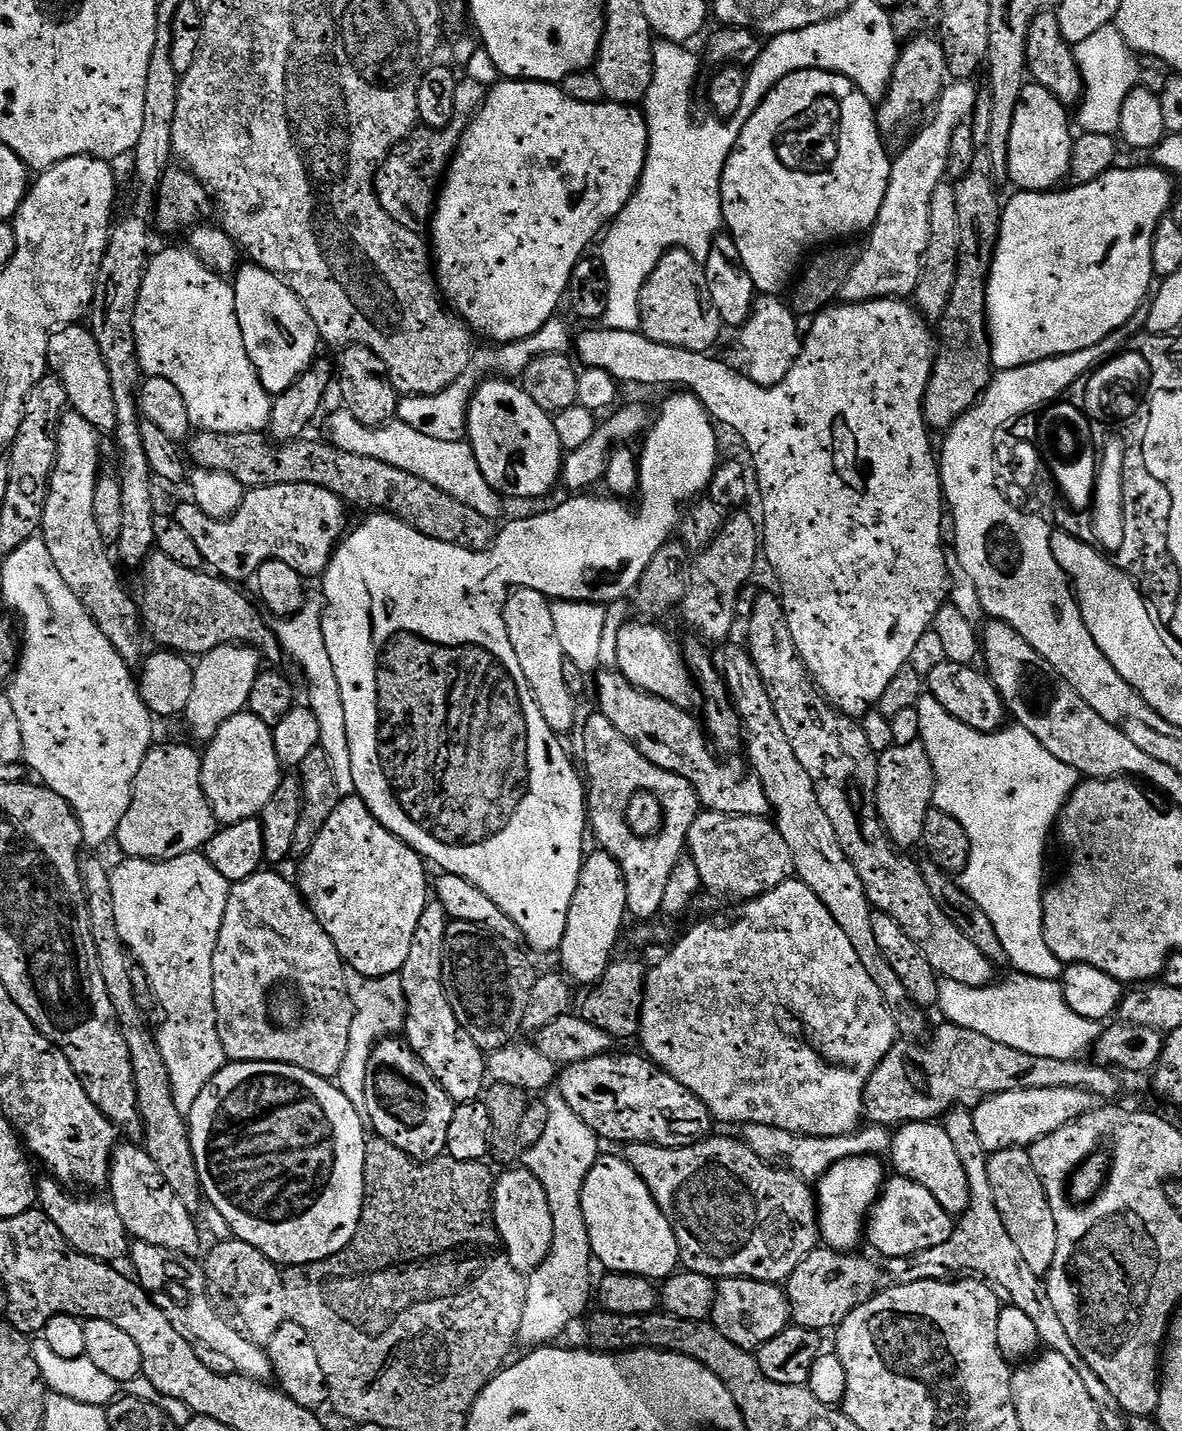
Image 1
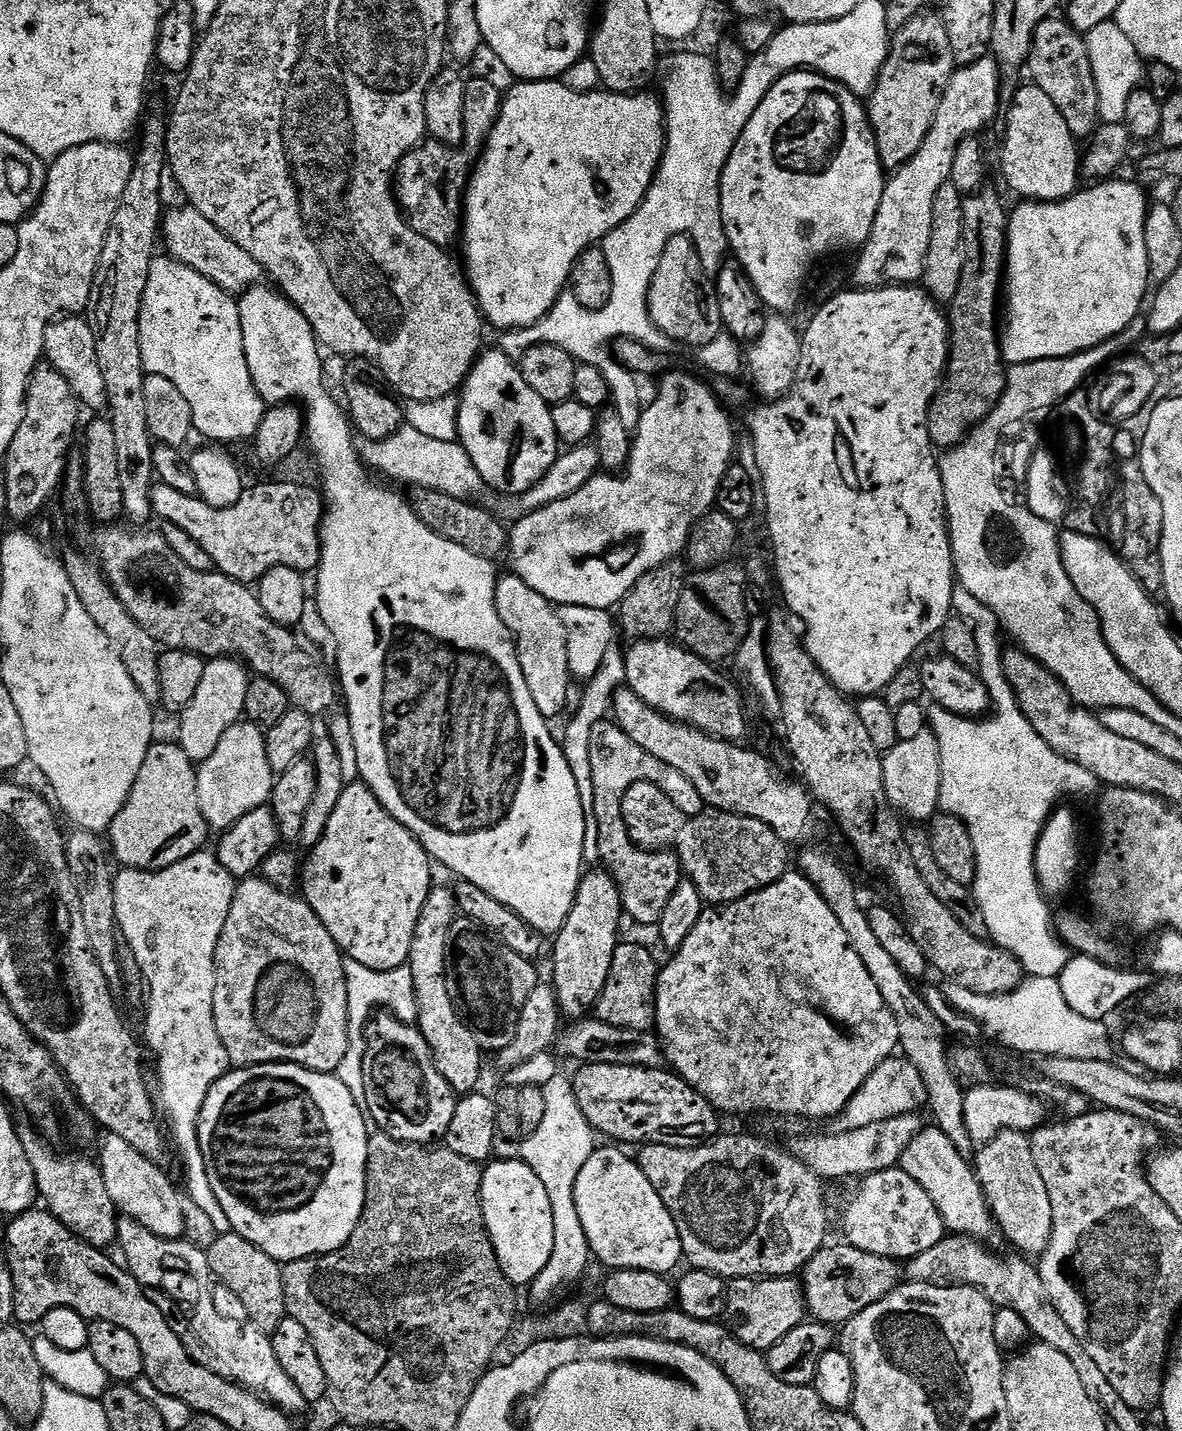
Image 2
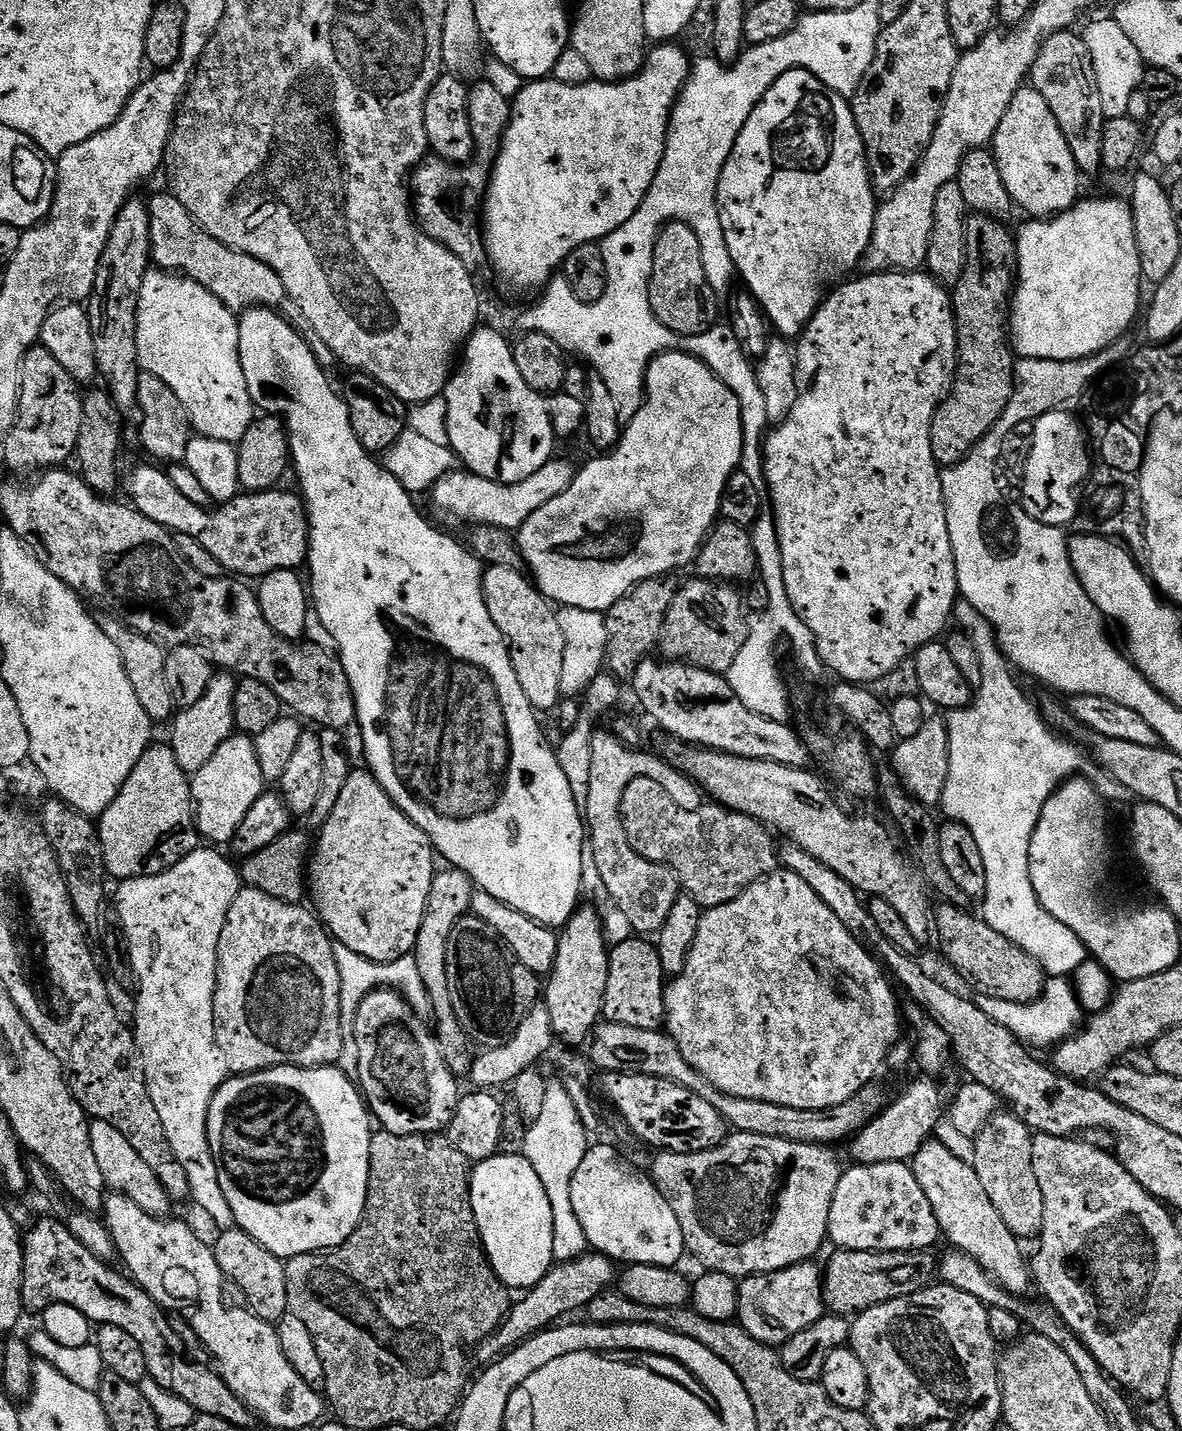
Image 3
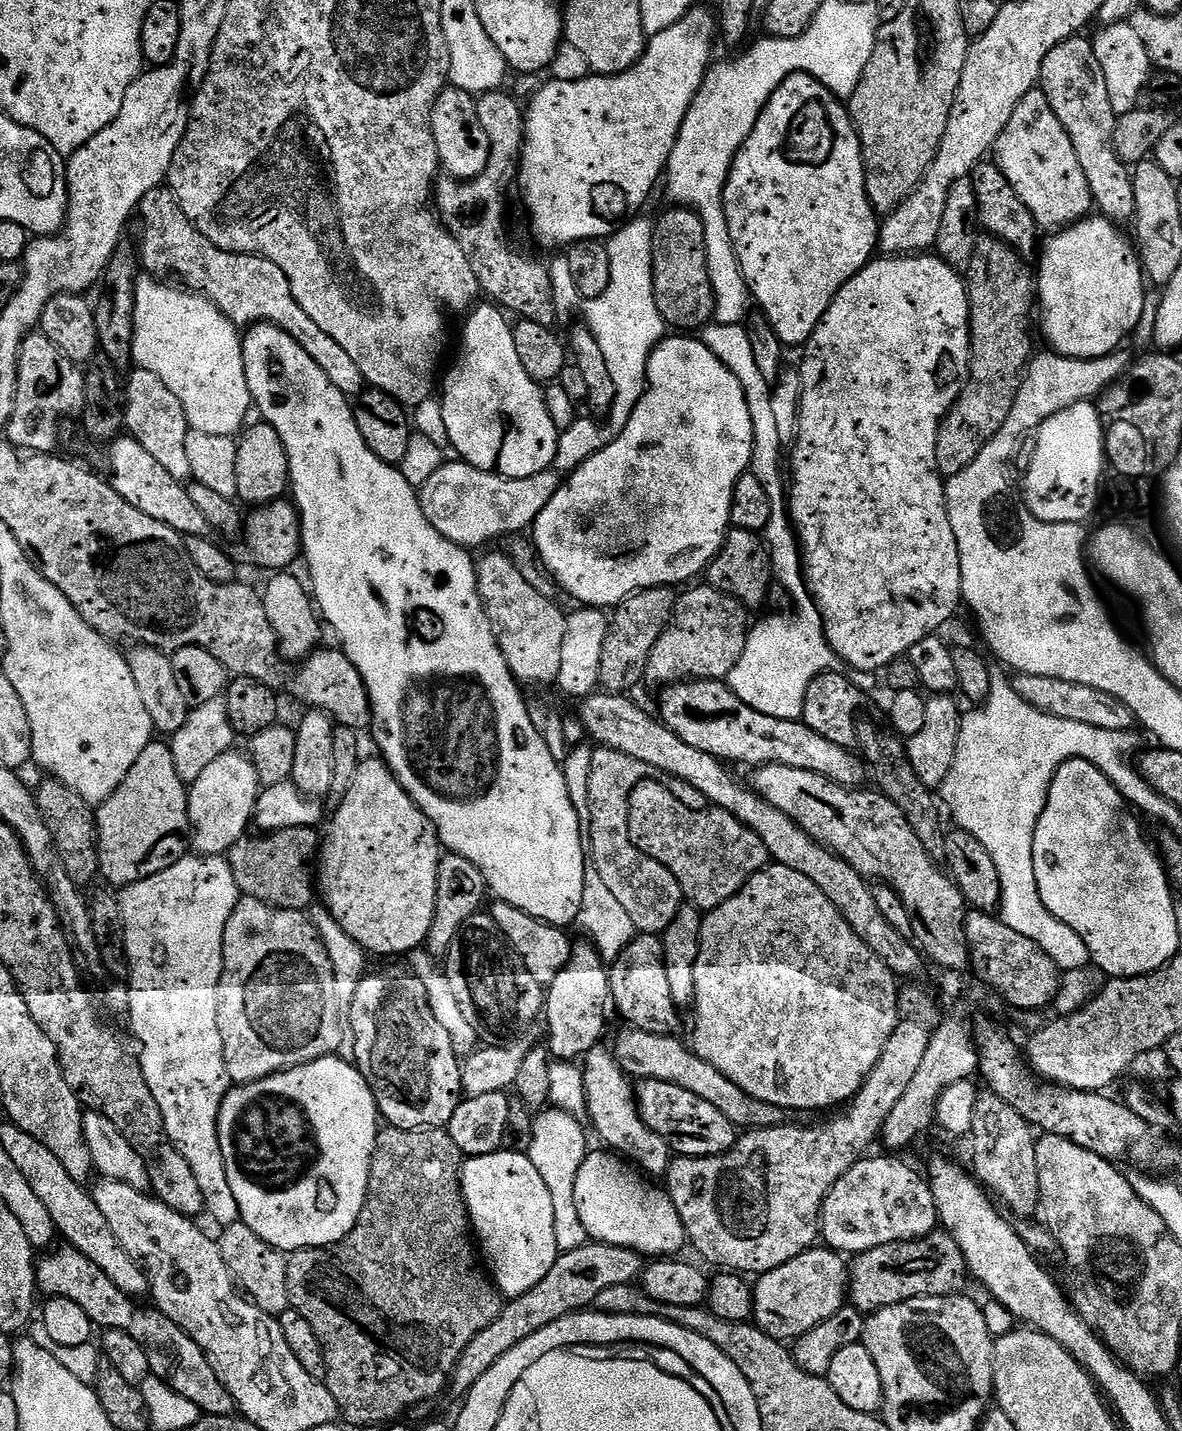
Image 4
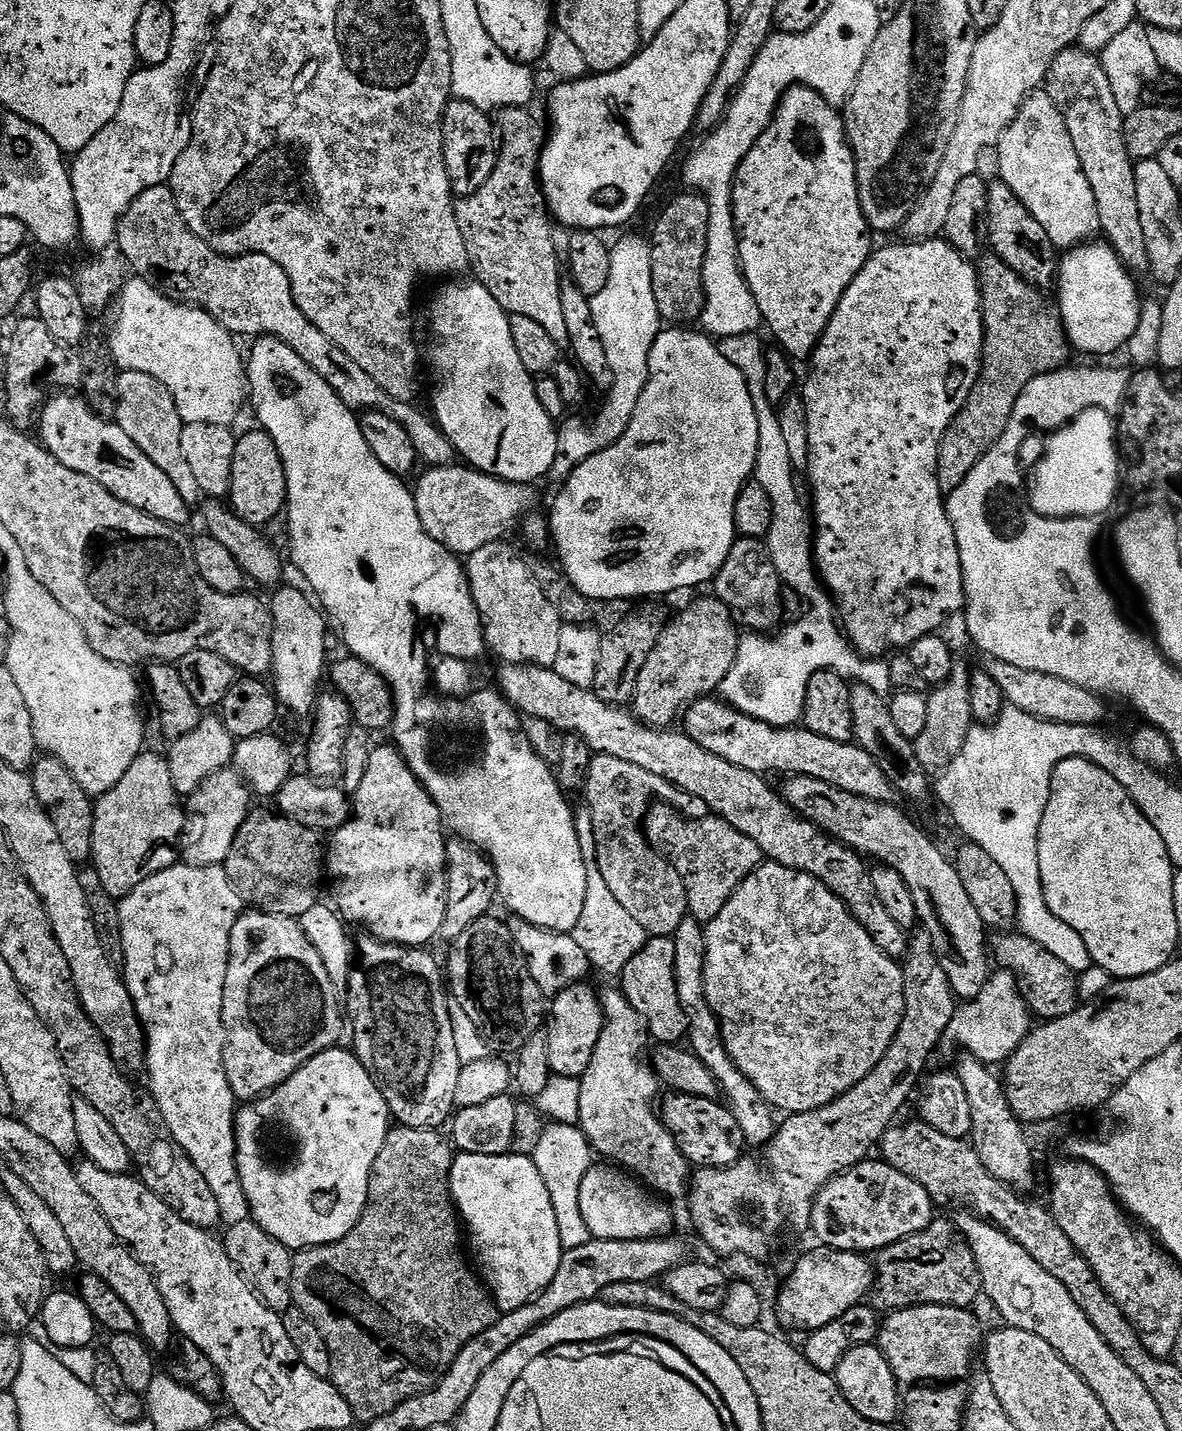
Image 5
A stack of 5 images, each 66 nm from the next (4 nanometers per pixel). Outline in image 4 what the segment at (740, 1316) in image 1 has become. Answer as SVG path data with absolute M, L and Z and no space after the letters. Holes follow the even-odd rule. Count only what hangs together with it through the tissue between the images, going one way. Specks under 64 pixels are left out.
M827 1246L808 1248L798 1258L763 1273L752 1289L754 1323L770 1338L795 1342L800 1336L828 1318L833 1318L846 1305L850 1296L850 1268L841 1253Z

